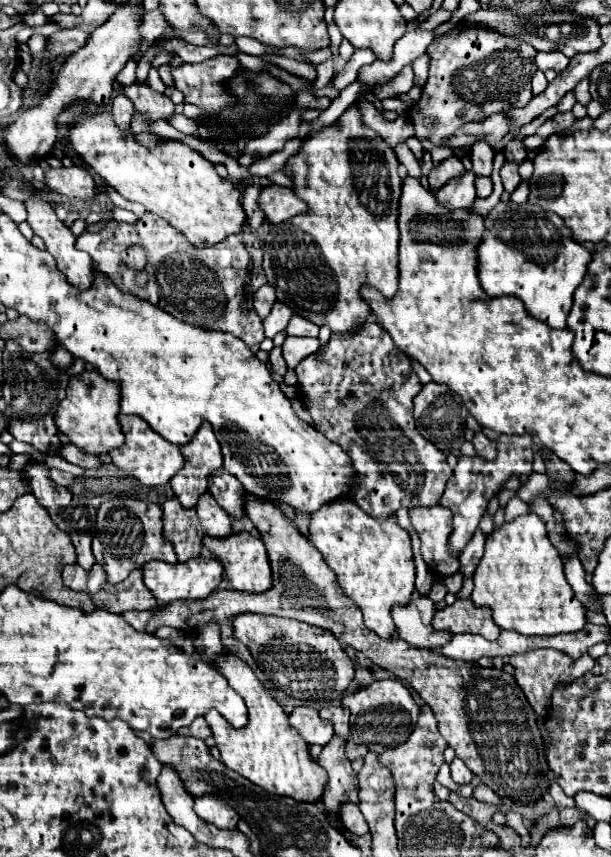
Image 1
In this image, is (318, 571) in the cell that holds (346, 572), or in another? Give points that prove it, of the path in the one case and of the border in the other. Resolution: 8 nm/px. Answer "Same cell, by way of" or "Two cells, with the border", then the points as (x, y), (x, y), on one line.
Two cells, with the border (308, 538), (313, 543), (313, 546), (317, 547), (327, 566), (335, 572), (337, 582), (343, 589), (343, 592), (361, 609), (365, 624)

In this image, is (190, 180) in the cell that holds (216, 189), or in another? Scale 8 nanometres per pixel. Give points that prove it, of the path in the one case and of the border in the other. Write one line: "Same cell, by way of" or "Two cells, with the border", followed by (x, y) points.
Same cell, by way of (206, 196)

